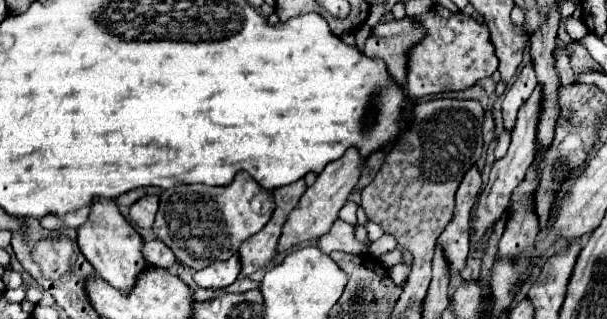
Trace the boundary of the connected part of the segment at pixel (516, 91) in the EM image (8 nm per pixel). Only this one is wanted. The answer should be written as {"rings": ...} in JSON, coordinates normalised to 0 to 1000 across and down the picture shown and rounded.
{"rings":[[[875,201],[868,213],[862,213],[852,238],[852,251],[835,276],[832,307],[829,307],[829,395],[835,414],[842,414],[842,401],[848,395],[852,376],[852,345],[871,313],[875,288],[881,282],[885,251],[881,251],[881,226],[875,226]]]}

